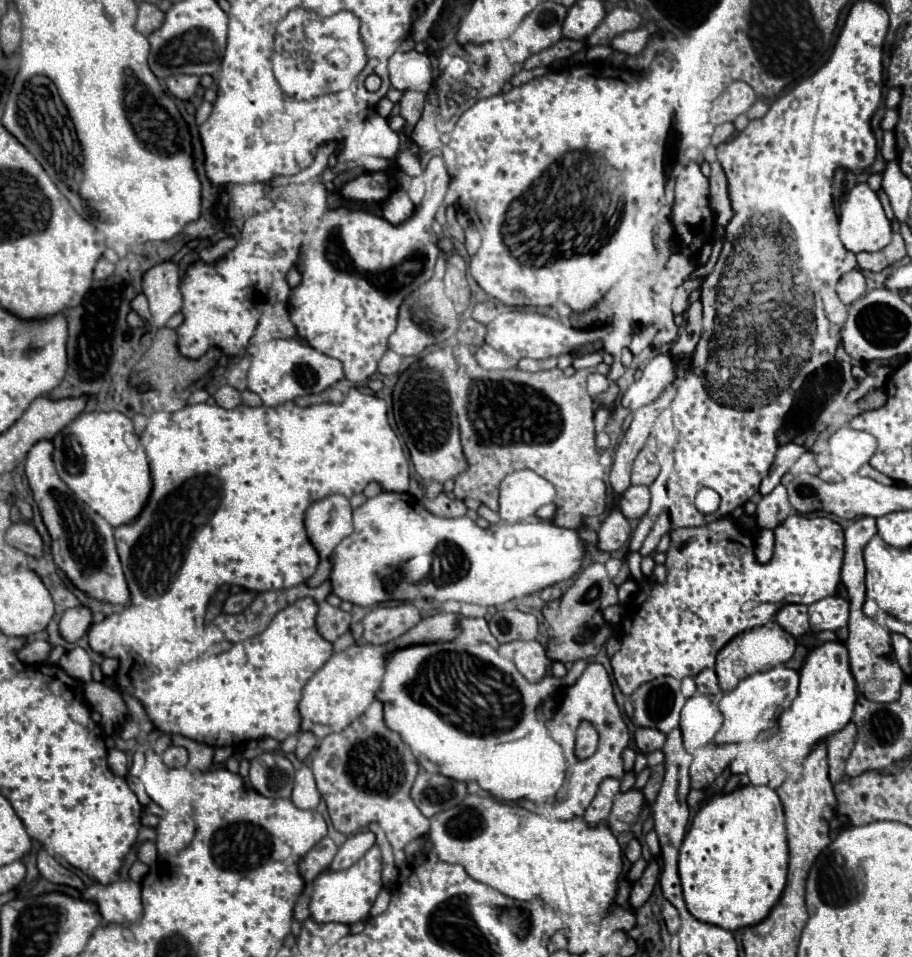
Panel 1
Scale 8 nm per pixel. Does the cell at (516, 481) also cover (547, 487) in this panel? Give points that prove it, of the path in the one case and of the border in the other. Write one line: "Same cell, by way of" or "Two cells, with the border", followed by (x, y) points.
Same cell, by way of (532, 484)

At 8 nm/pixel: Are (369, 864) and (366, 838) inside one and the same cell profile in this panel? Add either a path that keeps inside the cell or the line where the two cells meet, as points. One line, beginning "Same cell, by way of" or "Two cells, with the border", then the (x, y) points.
Two cells, with the border (327, 870), (341, 871), (349, 869), (365, 856), (369, 848), (376, 845)

